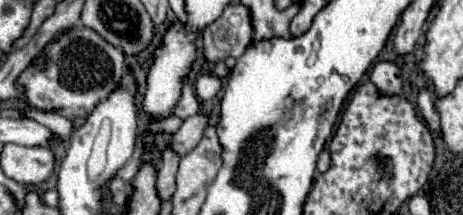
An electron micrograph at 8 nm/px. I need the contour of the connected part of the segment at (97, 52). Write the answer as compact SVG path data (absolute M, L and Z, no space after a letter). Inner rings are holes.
M84 26L70 28L66 36L62 36L54 44L48 44L44 52L48 56L46 68L38 68L38 72L22 76L22 84L26 84L24 94L30 106L44 112L54 110L70 120L76 116L88 116L98 102L108 98L114 90L114 80L122 78L126 68L124 52L114 48L112 44L106 44L102 36Z

